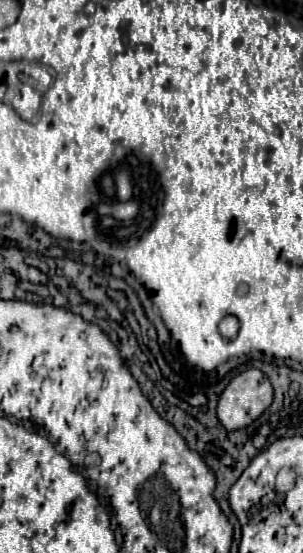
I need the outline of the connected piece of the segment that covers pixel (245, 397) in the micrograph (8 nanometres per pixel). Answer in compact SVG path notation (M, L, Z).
M247 369L231 379L217 403L217 417L229 431L247 427L273 401L273 387L265 373Z

